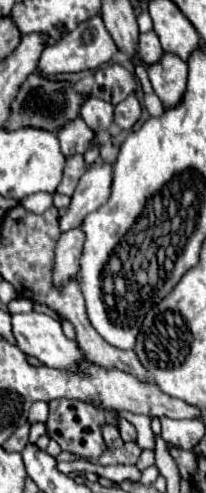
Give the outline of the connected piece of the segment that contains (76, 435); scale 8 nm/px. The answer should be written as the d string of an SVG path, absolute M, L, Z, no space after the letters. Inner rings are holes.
M54 400L50 402L50 416L46 422L48 436L60 444L62 450L80 454L80 457L97 458L106 450L104 438L102 438L102 428L106 424L116 426L120 420L120 414L116 410L102 410L86 402L76 402L76 400Z

